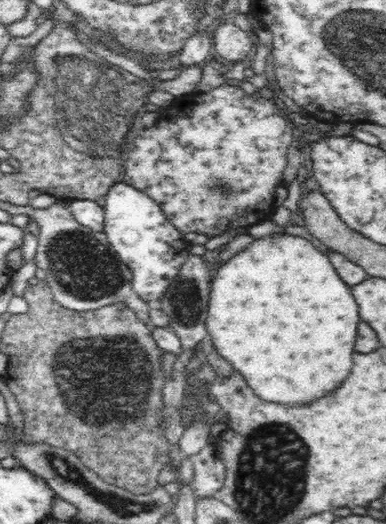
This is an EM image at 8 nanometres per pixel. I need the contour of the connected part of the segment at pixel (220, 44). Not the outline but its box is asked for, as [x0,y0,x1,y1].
[211,23,252,62]

